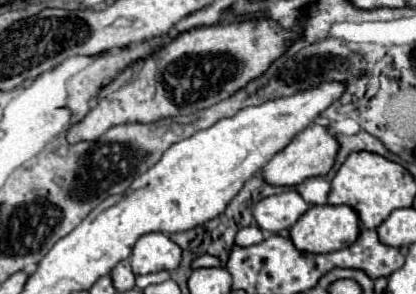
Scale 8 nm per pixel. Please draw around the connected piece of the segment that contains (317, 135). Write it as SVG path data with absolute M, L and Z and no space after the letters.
M311 124L303 132L299 132L287 148L283 148L269 160L269 164L261 170L261 176L273 186L297 186L311 176L325 176L333 168L337 152L339 142L329 134L327 126Z

